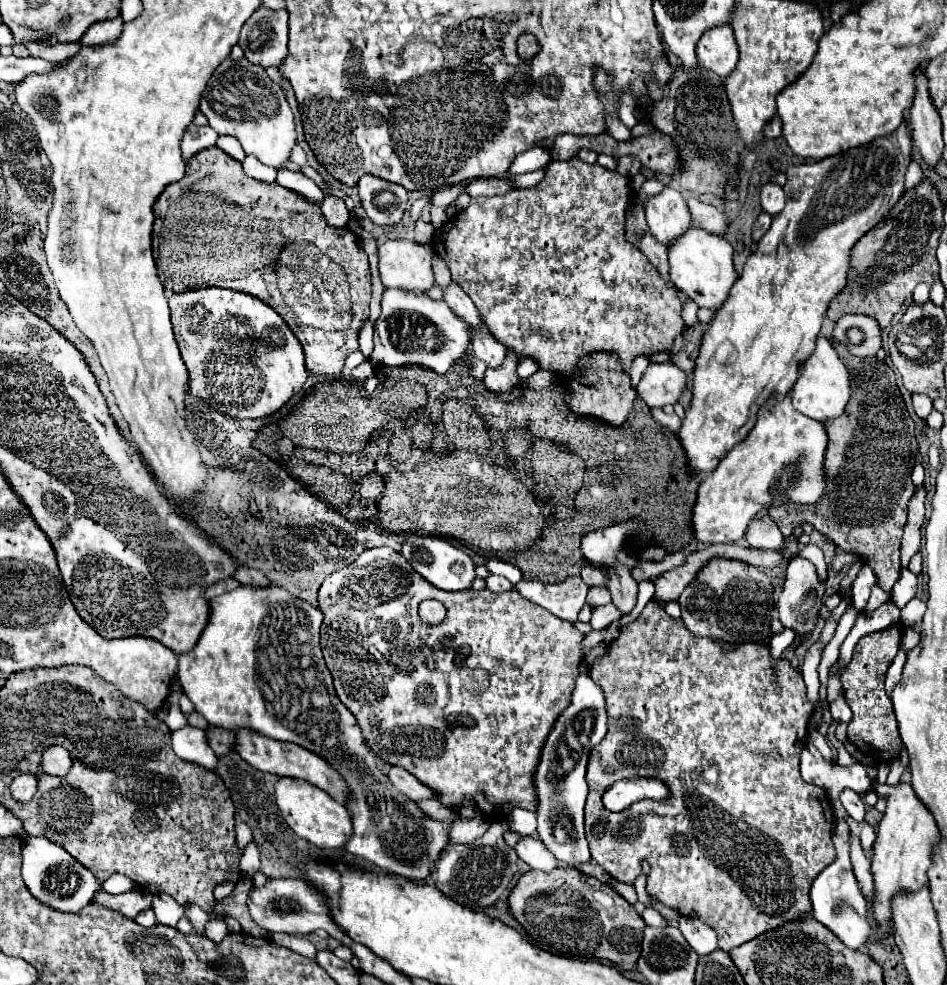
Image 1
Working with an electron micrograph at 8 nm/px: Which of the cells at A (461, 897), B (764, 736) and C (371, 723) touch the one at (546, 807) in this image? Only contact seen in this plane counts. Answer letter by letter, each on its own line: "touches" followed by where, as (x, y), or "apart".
A: apart
B: touches (588, 759)
C: touches (545, 740)

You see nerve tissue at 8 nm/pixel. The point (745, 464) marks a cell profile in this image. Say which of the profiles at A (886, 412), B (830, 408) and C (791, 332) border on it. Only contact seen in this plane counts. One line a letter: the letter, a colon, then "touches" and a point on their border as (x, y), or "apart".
A: touches (824, 463)
B: touches (802, 412)
C: touches (739, 441)

